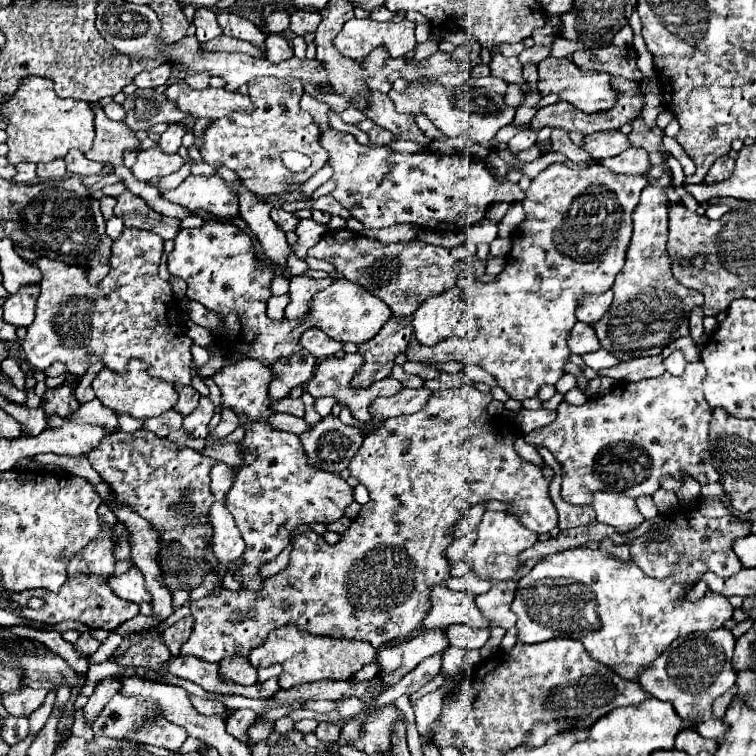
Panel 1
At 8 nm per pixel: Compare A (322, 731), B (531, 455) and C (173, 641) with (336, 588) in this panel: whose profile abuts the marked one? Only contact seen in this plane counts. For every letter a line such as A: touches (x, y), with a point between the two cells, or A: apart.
A: apart
B: touches (522, 456)
C: touches (189, 635)

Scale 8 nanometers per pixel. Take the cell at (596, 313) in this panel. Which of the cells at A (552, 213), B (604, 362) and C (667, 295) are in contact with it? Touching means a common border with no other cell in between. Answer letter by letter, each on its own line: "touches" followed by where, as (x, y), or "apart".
A: touches (584, 298)
B: apart
C: touches (607, 309)

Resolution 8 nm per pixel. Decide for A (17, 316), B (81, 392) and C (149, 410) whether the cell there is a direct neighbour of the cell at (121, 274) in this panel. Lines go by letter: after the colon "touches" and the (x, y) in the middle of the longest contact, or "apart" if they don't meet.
A: touches (35, 307)
B: touches (90, 366)
C: touches (145, 370)

